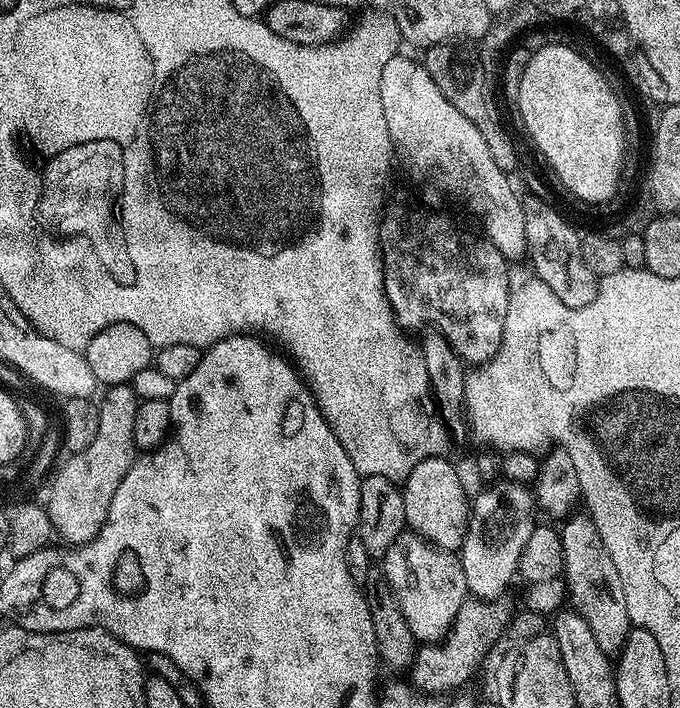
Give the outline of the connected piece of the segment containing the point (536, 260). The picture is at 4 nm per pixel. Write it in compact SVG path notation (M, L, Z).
M556 210L542 213L529 219L527 255L532 256L532 268L535 279L546 282L550 290L559 298L565 308L581 308L594 302L597 289L584 288L586 269L580 253L581 233L564 216L559 216Z

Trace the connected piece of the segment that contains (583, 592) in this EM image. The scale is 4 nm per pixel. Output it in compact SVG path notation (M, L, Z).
M573 514L559 525L561 554L563 556L562 579L566 585L566 596L571 607L590 626L598 646L609 654L619 653L624 647L632 620L626 614L626 594L622 590L622 578L614 566L614 558L606 550L598 534L598 526L587 514Z

